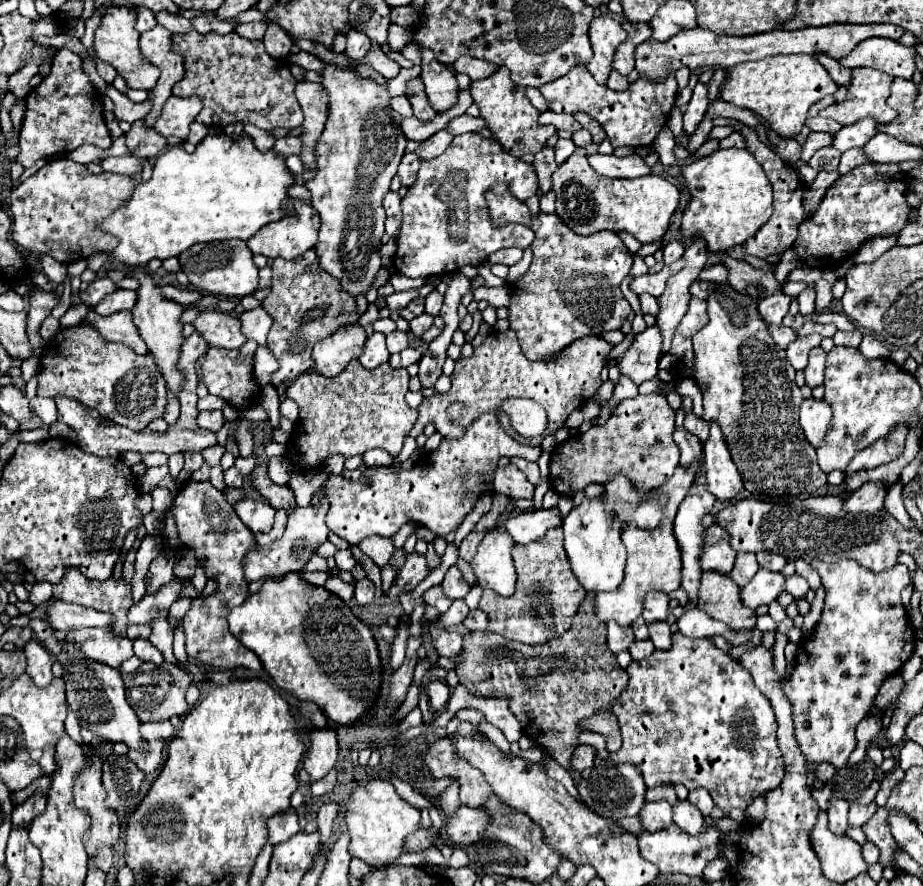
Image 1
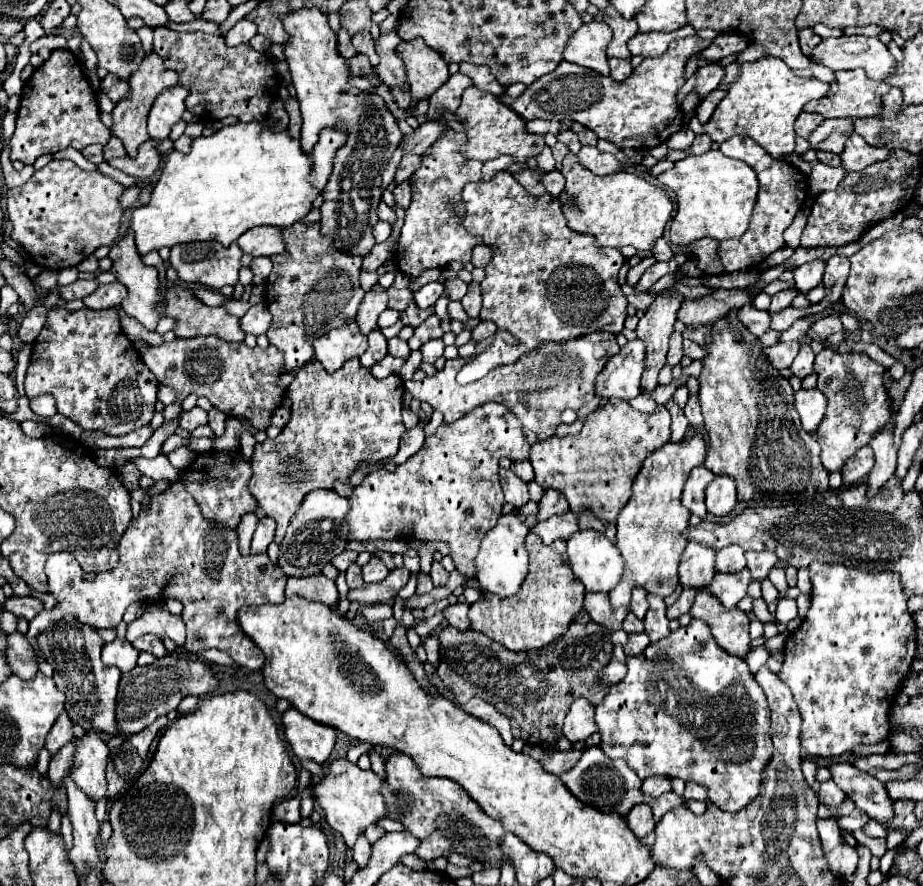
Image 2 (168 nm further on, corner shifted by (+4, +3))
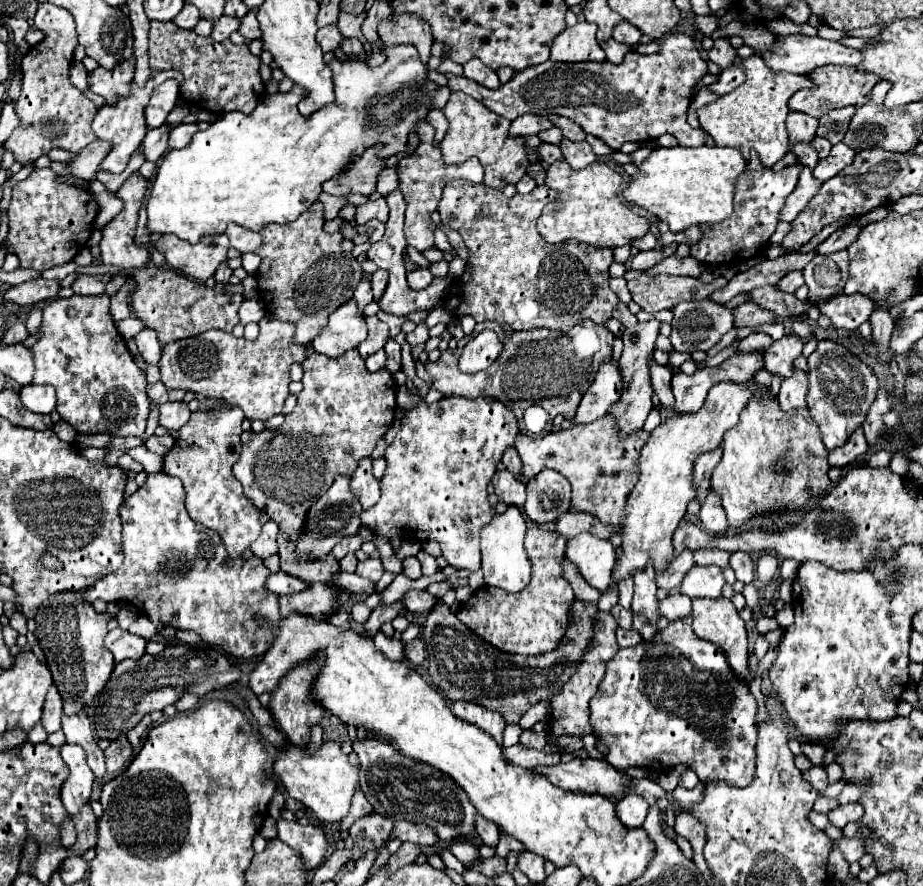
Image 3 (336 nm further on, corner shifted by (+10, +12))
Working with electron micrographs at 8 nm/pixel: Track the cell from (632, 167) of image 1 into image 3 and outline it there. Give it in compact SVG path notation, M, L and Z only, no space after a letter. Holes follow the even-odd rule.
M562 139L558 147L560 147L564 159L568 161L568 165L572 169L582 169L582 167L586 167L586 165L590 165L590 163L596 161L596 155L592 153L592 149L590 149L590 145L586 141L572 143L572 141Z

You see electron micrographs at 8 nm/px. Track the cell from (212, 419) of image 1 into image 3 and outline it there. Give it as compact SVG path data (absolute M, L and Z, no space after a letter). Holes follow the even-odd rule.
M162 403L158 425L168 431L178 431L190 419L190 409L186 403Z

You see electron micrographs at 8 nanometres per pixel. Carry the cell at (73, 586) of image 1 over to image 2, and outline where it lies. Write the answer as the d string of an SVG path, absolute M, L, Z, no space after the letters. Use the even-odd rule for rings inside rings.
M181 481L171 482L166 492L152 498L150 508L141 510L140 516L130 522L118 552L118 566L100 574L84 572L68 552L52 554L46 562L46 576L56 606L48 612L40 612L30 622L26 638L36 638L42 630L68 614L94 628L116 630L130 602L178 598L184 604L182 618L188 628L188 652L200 656L202 650L218 648L230 654L242 668L262 668L264 654L238 628L236 610L250 604L282 602L286 574L278 564L272 564L264 552L242 556L238 550L238 532L204 518L200 506Z

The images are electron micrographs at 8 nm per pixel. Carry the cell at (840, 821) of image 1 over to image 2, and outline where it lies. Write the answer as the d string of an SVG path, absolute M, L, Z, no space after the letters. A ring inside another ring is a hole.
M828 780L828 782L820 784L818 798L820 798L820 802L822 802L822 804L830 806L832 810L838 810L838 806L844 802L846 794L844 794L844 792L842 792L842 790L832 782L832 780Z

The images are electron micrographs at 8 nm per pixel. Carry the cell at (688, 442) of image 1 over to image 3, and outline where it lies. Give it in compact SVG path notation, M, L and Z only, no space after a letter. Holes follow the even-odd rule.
M650 355L648 367L650 367L650 381L652 381L654 393L660 397L662 407L670 409L670 401L672 401L672 395L670 395L670 377L672 377L672 371L668 367L658 365L652 355Z

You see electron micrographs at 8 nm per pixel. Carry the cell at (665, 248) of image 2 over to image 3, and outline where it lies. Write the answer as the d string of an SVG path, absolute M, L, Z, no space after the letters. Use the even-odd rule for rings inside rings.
M646 233L644 237L634 239L630 245L636 247L638 251L648 251L648 249L654 249L654 247L656 247L656 237L654 237L652 233Z

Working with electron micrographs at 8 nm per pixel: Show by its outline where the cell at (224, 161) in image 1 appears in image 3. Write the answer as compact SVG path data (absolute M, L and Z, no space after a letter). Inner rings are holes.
M382 41L376 45L386 55L386 61L378 67L370 67L368 61L362 61L356 55L346 57L344 61L330 61L336 99L330 105L316 109L310 117L302 117L298 113L298 103L304 99L304 89L294 85L288 93L266 95L250 115L220 115L210 129L198 131L186 149L168 151L160 161L150 197L146 201L148 231L172 233L194 243L204 235L224 233L228 223L236 223L252 231L260 231L268 223L290 223L314 201L318 201L322 183L338 175L352 159L362 157L364 149L382 143L382 149L376 153L380 159L406 153L408 135L416 131L418 123L428 117L430 109L434 109L432 99L438 85L428 79L428 67L420 61L414 45L400 43L386 47Z

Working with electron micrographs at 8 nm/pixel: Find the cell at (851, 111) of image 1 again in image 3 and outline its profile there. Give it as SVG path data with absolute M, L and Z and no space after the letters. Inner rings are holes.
M828 65L828 67L822 67L822 69L812 71L812 73L808 75L808 79L810 79L816 87L796 91L796 93L790 97L788 107L790 107L790 111L806 113L806 115L816 117L816 119L822 117L822 115L826 115L826 113L832 111L832 109L842 109L842 107L848 107L848 105L854 105L854 107L864 105L864 103L870 99L872 87L876 85L876 81L880 81L878 77L874 77L874 73L858 71L856 67L834 67L834 65Z

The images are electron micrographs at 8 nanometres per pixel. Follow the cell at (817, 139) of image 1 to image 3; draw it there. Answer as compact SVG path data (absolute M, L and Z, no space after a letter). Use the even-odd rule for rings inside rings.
M846 107L846 109L840 109L840 111L826 113L826 117L820 117L820 125L818 125L816 135L828 139L832 145L840 143L846 129L848 129L852 115L854 115L854 107Z

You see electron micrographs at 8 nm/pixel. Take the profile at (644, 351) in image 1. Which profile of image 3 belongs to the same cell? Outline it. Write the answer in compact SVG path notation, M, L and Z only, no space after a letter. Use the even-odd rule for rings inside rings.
M606 361L606 365L602 365L602 369L598 371L598 377L582 397L572 421L592 423L600 419L614 405L614 401L618 401L620 393L622 393L622 377L618 363Z

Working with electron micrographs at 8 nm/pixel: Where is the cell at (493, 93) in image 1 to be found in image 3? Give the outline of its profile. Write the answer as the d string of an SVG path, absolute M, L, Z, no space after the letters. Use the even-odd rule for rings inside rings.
M462 91L452 93L442 111L448 119L448 133L440 143L442 161L446 165L458 165L470 157L478 157L484 167L484 185L490 189L516 185L524 177L528 167L524 139L508 137L510 121L506 121L504 117L498 117L496 113L492 113L490 109L486 109L482 103L474 101L472 97L466 97Z

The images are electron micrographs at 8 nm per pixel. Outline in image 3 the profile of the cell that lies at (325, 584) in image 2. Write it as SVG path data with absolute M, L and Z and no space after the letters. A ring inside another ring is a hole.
M274 573L266 579L266 589L276 595L290 595L308 589L304 581L298 581L298 577L290 577L286 573Z

